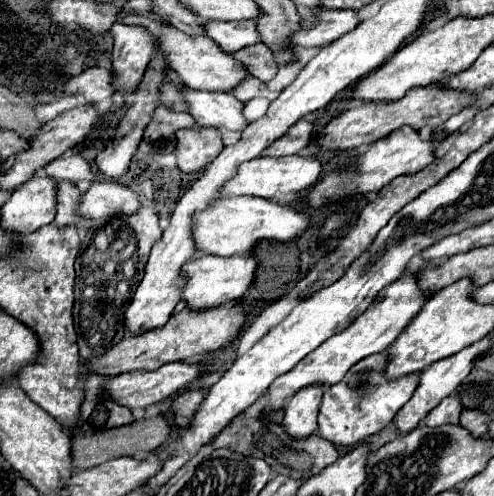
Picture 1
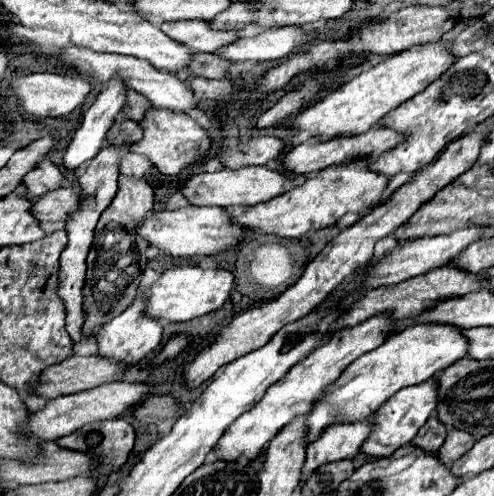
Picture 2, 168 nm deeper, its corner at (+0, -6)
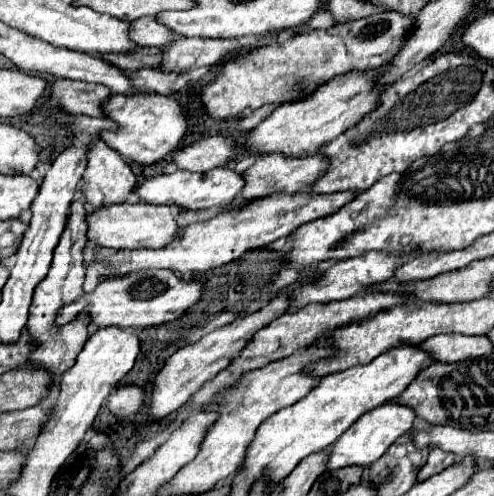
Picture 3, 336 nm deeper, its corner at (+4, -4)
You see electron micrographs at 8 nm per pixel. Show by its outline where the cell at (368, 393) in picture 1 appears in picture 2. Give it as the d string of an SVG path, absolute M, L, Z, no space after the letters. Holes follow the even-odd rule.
M375 414L359 422L351 422L351 424L337 422L335 426L327 426L321 432L321 436L307 446L307 460L303 466L301 480L305 480L321 464L357 456L361 452L363 440L367 440L367 436L371 434L373 418Z

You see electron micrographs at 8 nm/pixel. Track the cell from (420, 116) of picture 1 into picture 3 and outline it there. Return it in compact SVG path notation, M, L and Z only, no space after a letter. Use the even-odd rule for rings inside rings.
M269 154L269 156L257 158L255 164L243 172L243 178L247 178L247 186L243 186L243 192L235 198L235 204L245 206L253 200L267 198L275 192L287 192L287 194L299 192L309 184L313 184L319 178L319 174L323 174L325 170L327 170L327 162L319 154L307 156L307 158L287 158L283 154Z

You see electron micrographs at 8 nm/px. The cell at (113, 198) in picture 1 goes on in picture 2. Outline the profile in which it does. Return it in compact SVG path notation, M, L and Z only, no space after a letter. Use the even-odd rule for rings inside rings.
M71 186L47 192L33 204L33 216L41 224L65 224L67 216L79 208L79 200L83 200L83 194Z

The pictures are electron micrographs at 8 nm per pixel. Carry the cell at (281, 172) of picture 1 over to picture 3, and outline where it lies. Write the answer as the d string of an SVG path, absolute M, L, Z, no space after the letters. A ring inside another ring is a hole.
M213 168L209 172L185 172L185 170L177 170L173 174L161 174L155 178L147 178L143 184L139 184L135 188L135 194L139 198L139 202L145 204L165 204L165 206L179 206L183 210L201 210L201 208L229 208L235 194L239 194L243 190L245 180L241 178L241 174L233 172L231 168Z

